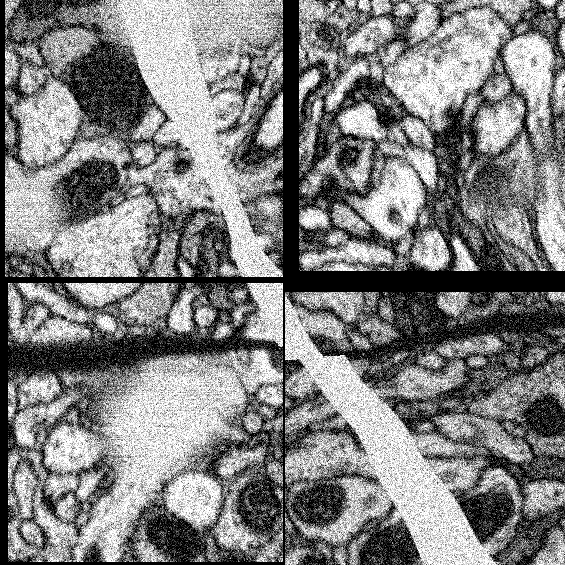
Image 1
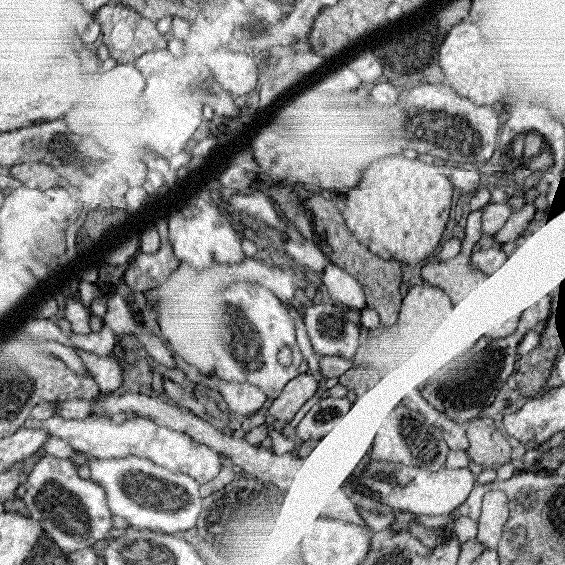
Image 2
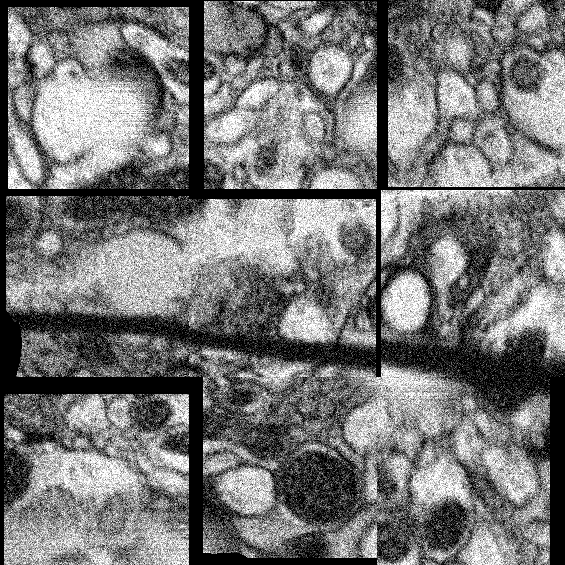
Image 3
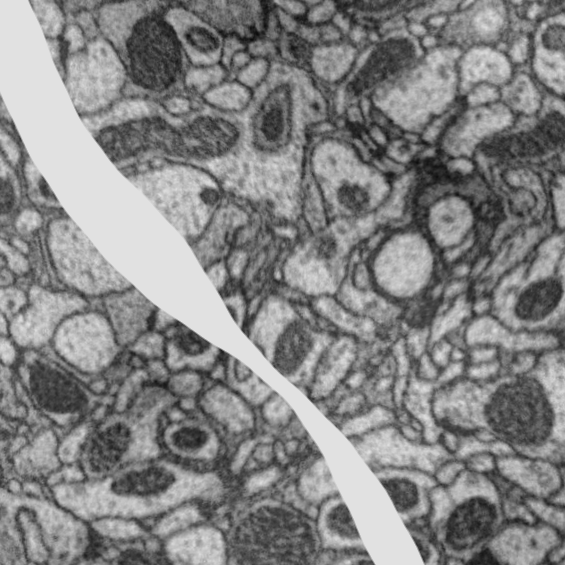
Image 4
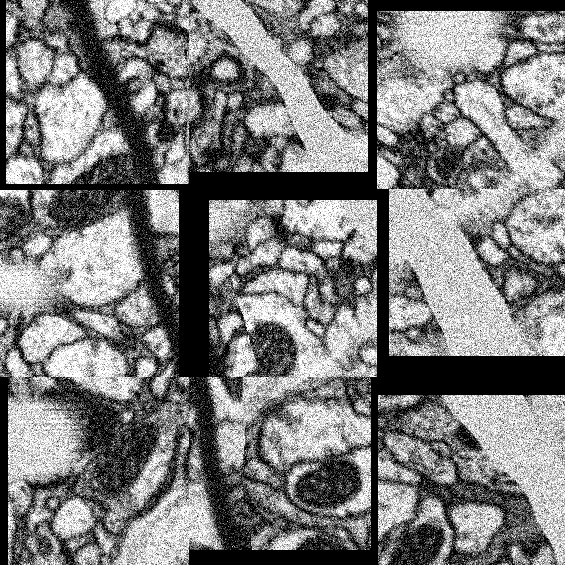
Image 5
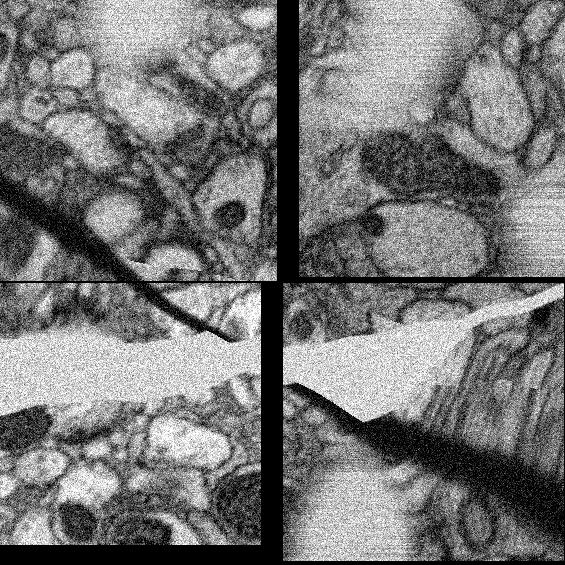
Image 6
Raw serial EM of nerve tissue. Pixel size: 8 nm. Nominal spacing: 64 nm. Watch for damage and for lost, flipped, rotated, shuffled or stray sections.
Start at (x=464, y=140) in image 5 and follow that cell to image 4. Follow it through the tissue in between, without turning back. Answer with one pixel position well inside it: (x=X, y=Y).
(x=474, y=124)

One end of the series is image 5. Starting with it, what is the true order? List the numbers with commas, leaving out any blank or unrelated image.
5, 1, 2, 4, 3, 6

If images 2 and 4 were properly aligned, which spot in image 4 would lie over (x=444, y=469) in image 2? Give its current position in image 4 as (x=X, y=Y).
(x=79, y=478)

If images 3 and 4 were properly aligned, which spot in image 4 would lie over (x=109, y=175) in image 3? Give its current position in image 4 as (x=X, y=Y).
(x=136, y=124)

